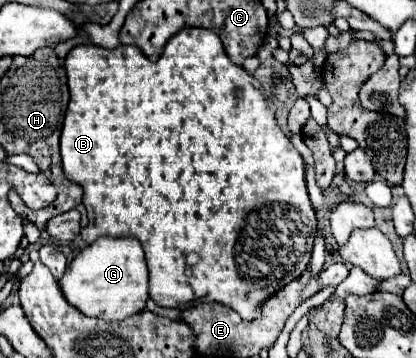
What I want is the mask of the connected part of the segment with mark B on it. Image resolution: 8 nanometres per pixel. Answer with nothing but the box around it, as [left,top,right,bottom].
[60,29,316,319]

